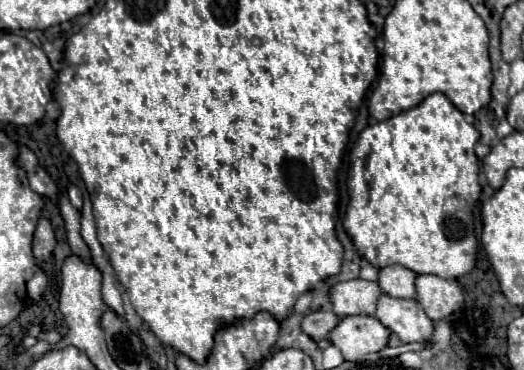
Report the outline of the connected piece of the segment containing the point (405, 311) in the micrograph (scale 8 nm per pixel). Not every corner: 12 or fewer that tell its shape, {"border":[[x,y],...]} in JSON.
{"border":[[381,295],[375,317],[403,343],[429,341],[433,321],[415,299]]}

